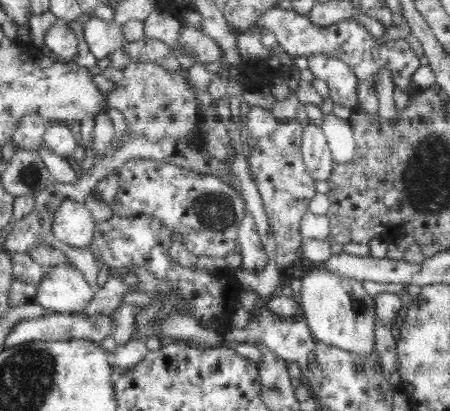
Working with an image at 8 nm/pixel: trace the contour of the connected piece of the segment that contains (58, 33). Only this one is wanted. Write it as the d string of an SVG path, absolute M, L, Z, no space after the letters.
M58 22L44 36L45 51L63 62L77 56L77 34L65 22Z

